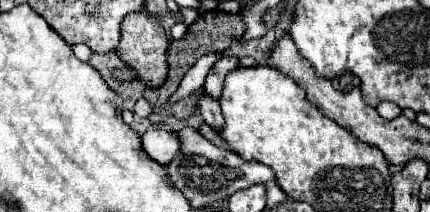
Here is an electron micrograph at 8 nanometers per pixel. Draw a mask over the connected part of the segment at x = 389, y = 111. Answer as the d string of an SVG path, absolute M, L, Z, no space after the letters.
M384 101L380 103L377 107L378 114L383 117L383 119L391 120L402 114L402 110L395 105L395 103L390 101Z

